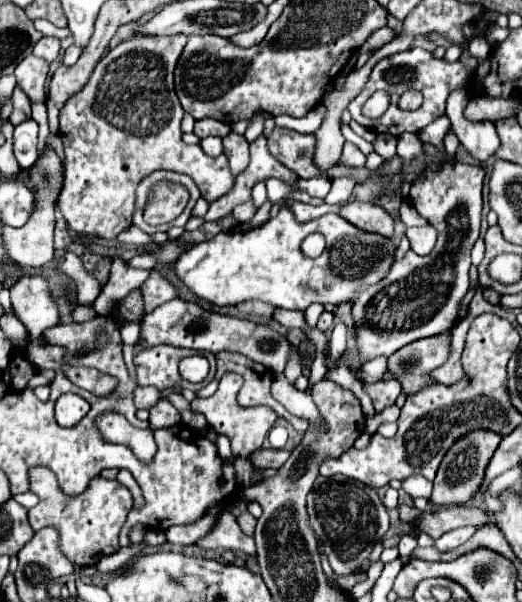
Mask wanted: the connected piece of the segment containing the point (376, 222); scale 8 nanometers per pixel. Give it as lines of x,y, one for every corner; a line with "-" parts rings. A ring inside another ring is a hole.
347,203
341,207
339,213
343,219
347,219
349,223
353,221
353,225
371,231
371,233
381,233
381,235
393,235
393,217
379,205
371,205
371,203

